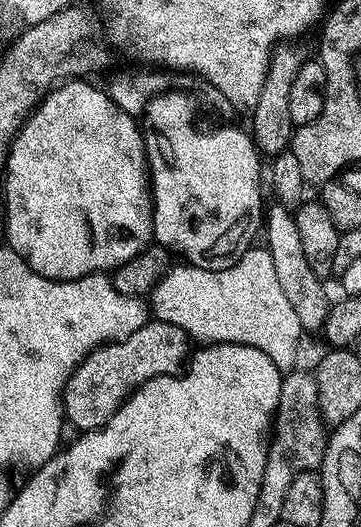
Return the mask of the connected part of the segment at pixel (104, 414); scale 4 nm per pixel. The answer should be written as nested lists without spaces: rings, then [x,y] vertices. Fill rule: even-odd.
[[[148,321],[136,333],[132,333],[126,339],[117,339],[115,343],[106,343],[87,355],[78,368],[70,374],[70,380],[66,382],[66,392],[62,394],[62,406],[64,408],[64,419],[82,433],[96,431],[106,426],[107,421],[120,409],[120,405],[126,402],[139,387],[161,375],[177,375],[183,370],[188,356],[192,351],[192,340],[178,327],[167,323]]]

